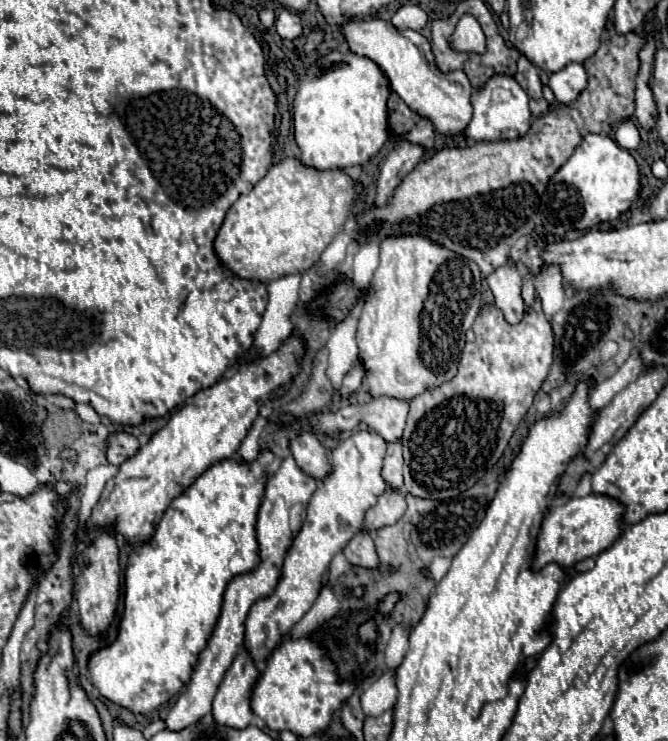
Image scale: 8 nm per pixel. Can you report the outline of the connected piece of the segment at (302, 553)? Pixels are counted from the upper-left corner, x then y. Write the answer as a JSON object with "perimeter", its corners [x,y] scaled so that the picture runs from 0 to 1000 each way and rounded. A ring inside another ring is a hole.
{"perimeter":[[[534,582],[496,609],[499,638],[478,655],[460,682],[457,706],[424,757],[424,773],[415,795],[403,806],[388,808],[370,830],[367,873],[382,892],[400,889],[436,846],[466,822],[478,806],[496,754],[510,746],[519,730],[540,714],[546,690],[561,684],[564,671],[576,663],[576,649],[570,649],[576,606],[579,601],[564,584]]]}

